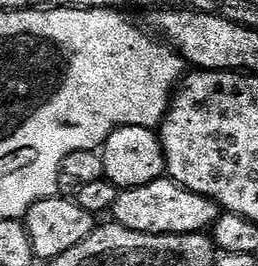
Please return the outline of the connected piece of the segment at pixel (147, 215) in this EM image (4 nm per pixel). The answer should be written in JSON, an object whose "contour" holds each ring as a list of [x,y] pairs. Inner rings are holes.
{"contour":[[[169,178],[153,180],[144,186],[119,191],[112,209],[113,223],[124,226],[128,230],[147,232],[153,236],[205,233],[213,229],[219,215],[220,209],[213,200],[196,194]]]}

